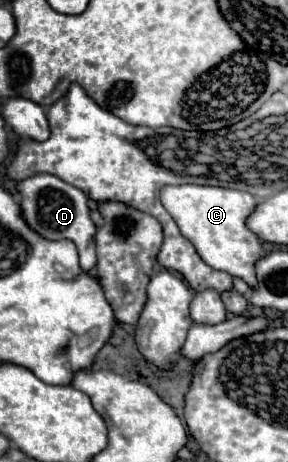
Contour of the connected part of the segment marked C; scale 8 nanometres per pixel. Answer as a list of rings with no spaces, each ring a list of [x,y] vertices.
[[[178,185],[162,189],[162,205],[178,223],[182,235],[192,241],[204,263],[214,269],[226,271],[244,279],[256,289],[256,257],[264,257],[262,241],[246,227],[246,219],[256,209],[258,201],[250,193],[224,189],[224,187],[202,187],[202,185]]]

